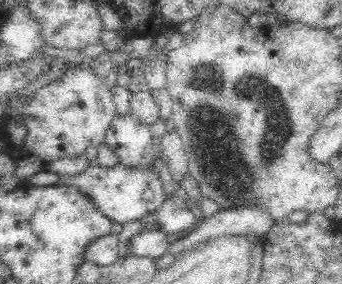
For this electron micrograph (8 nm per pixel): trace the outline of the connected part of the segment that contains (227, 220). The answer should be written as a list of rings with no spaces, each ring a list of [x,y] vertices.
[[[236,207],[236,209],[219,210],[212,216],[206,216],[201,220],[201,225],[195,227],[187,236],[174,241],[170,245],[173,256],[177,256],[184,250],[190,251],[200,242],[208,238],[225,236],[230,234],[266,233],[274,225],[271,215],[260,211],[259,207]]]

